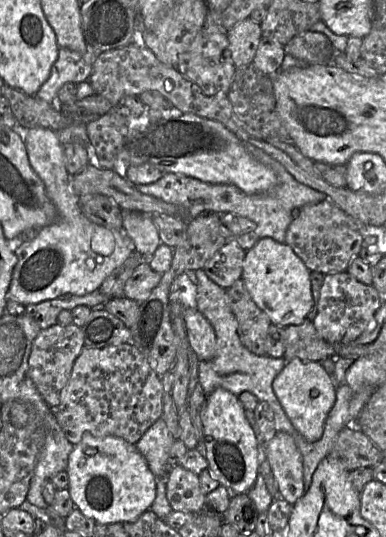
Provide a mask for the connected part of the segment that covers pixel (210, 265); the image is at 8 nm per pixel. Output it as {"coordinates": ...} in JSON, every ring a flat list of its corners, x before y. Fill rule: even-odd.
{"coordinates":[[236,242,224,244,204,265,206,275,217,285,228,289,241,279,246,250]]}

